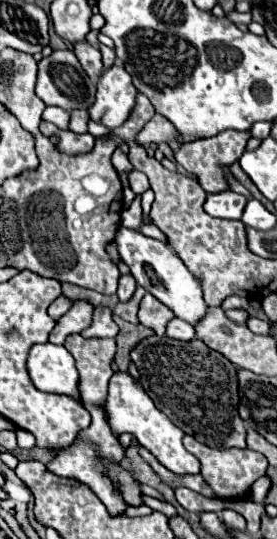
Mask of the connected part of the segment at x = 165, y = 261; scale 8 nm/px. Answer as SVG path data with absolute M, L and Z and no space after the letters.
M121 227L117 231L115 243L119 247L119 255L129 265L135 281L141 287L145 287L153 297L157 297L161 303L165 303L175 313L175 317L185 319L189 325L197 325L203 319L203 315L207 313L207 303L203 301L201 281L185 267L185 263L167 243L159 239L149 239L127 227Z

